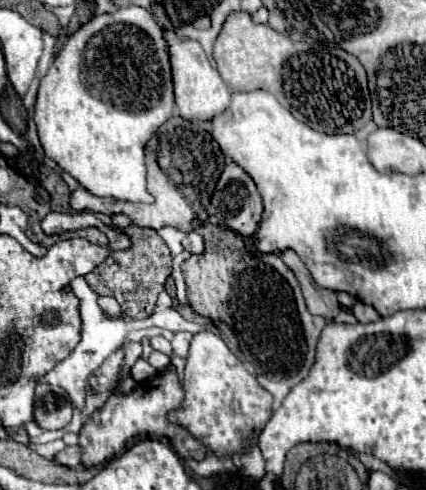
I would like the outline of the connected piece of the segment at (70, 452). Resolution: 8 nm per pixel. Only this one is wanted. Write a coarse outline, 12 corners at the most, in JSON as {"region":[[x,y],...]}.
{"region":[[66,446],[54,456],[56,464],[80,468],[80,448]]}

